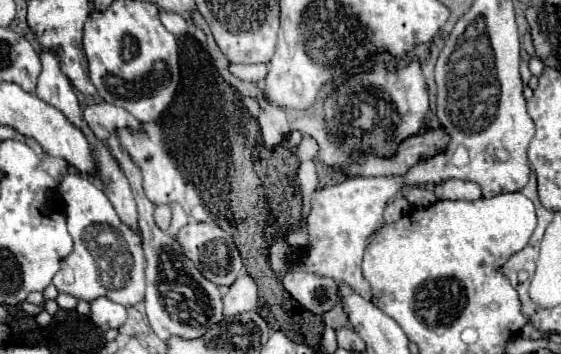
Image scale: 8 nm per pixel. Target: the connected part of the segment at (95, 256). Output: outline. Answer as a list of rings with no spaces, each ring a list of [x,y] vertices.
[[[66,174],[60,180],[58,192],[66,202],[68,234],[74,240],[74,250],[60,262],[52,284],[58,292],[70,294],[78,300],[94,300],[106,296],[126,308],[144,300],[144,252],[140,234],[124,226],[108,202],[106,194],[94,186],[86,176]]]

